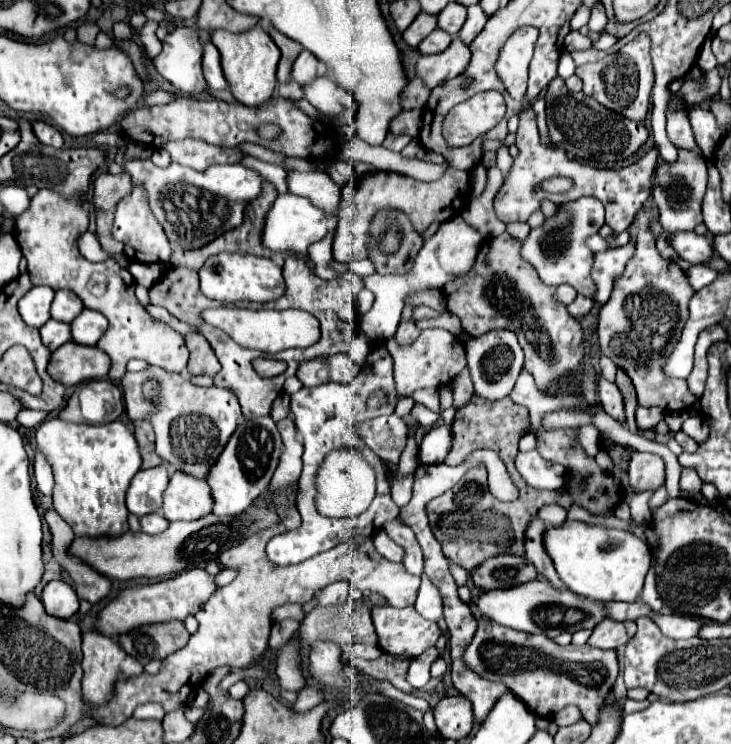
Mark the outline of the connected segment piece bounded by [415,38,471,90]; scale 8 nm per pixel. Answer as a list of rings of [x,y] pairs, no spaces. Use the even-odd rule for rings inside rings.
[[[455,38],[447,50],[433,56],[421,56],[417,60],[415,72],[423,80],[423,84],[429,90],[433,90],[441,82],[459,76],[467,68],[469,58],[471,58],[469,46],[463,44],[459,38]]]

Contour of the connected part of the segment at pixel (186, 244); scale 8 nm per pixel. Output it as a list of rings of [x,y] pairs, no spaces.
[[[127,160],[125,170],[133,180],[133,186],[141,186],[147,194],[149,208],[157,222],[163,226],[169,242],[183,246],[185,250],[197,250],[227,230],[233,230],[243,220],[245,206],[261,192],[261,176],[243,164],[211,166],[203,172],[177,166],[171,162],[167,168],[159,168],[147,160]]]

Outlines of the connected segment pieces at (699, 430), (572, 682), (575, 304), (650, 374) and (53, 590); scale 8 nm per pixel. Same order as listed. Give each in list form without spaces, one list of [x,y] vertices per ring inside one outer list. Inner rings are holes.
[[[699,416],[699,418],[687,418],[687,420],[683,422],[681,430],[683,430],[685,434],[689,434],[691,438],[695,438],[697,442],[707,438],[707,424],[703,422],[701,416]]]
[[[487,618],[479,620],[479,628],[465,648],[463,658],[471,672],[493,682],[503,682],[535,716],[551,718],[563,706],[575,704],[589,724],[597,724],[601,704],[619,670],[615,650],[597,650],[587,644],[559,646],[547,636],[509,630]]]
[[[577,296],[577,298],[567,306],[567,310],[569,310],[569,314],[571,314],[573,318],[581,318],[581,316],[585,316],[585,314],[591,310],[591,298],[587,298],[587,296]]]
[[[657,208],[639,210],[629,226],[629,236],[635,240],[635,254],[613,284],[609,302],[599,312],[601,352],[631,378],[639,406],[659,406],[673,412],[689,410],[693,406],[693,394],[689,394],[687,382],[665,376],[661,364],[665,364],[665,358],[677,346],[677,338],[681,338],[685,318],[689,318],[689,298],[693,298],[695,290],[677,262],[665,262],[659,256],[653,234],[645,230],[649,218],[659,218]]]
[[[63,580],[49,582],[43,588],[41,602],[43,602],[45,610],[57,618],[71,618],[79,610],[79,598],[77,598],[75,590],[71,588],[71,584],[67,584]]]

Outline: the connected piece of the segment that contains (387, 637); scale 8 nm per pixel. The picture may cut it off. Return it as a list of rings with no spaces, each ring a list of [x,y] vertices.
[[[373,606],[373,624],[379,636],[379,646],[393,656],[417,658],[429,646],[435,646],[441,636],[435,622],[425,620],[415,608]]]

